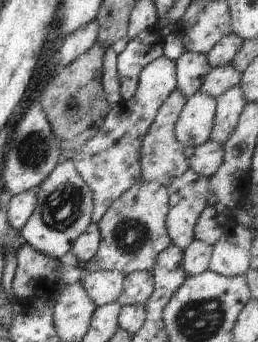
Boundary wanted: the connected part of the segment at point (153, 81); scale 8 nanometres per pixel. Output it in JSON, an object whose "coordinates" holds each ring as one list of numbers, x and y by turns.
{"coordinates":[[164,55,140,72,137,92,132,99,110,107,100,131,74,154,73,162,80,177,93,193,91,221,97,224,110,204,128,191,141,177,139,154,143,137,169,95,177,89,176,64]]}

